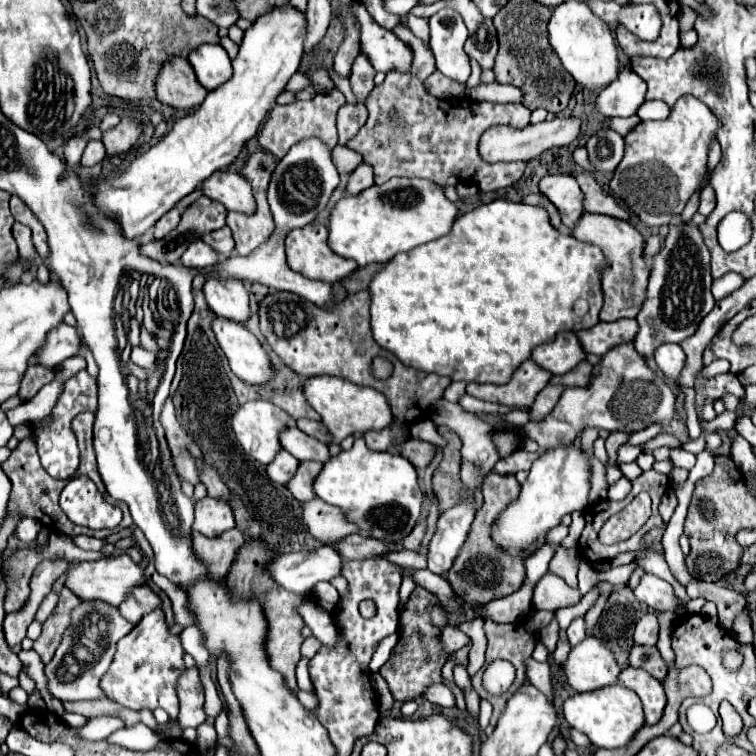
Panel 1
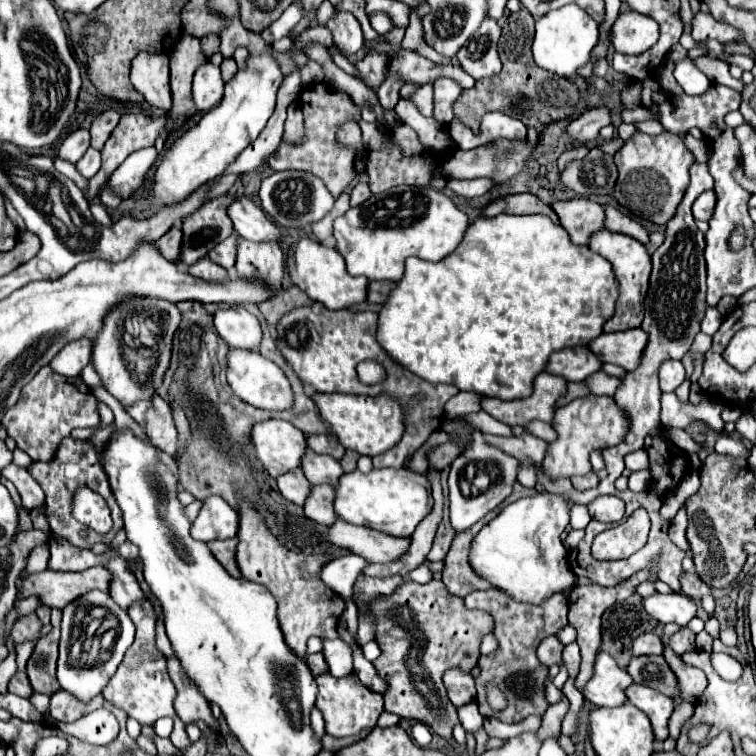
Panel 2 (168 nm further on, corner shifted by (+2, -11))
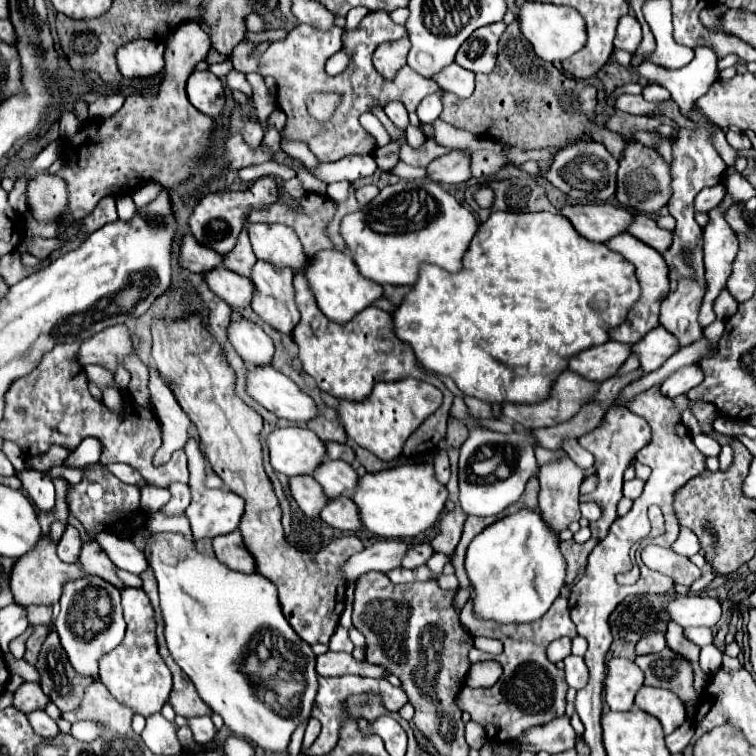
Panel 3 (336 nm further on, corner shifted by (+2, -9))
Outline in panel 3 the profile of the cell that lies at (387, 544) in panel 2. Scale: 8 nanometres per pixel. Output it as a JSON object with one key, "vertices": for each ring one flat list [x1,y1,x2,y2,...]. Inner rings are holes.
{"vertices":[[416,543,416,545,410,545,406,549,406,555,402,557,402,567,406,569,416,569,418,565,424,565,426,559,432,555,432,547,428,543]]}

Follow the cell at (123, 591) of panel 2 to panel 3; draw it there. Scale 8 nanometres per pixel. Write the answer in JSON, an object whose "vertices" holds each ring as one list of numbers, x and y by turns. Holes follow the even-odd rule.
{"vertices":[[84,543,82,545,82,555,80,555,80,565,88,575,96,575,112,585,116,585,118,589,124,589,124,583,120,581,120,577,116,575,116,565,110,561,108,553,96,543]]}

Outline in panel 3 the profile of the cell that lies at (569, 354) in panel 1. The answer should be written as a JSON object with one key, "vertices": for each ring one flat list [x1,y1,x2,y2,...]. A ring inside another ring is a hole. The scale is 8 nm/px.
{"vertices":[[608,341,586,349,586,353,580,351,578,355,570,357,568,369,582,375,584,379,600,383,610,375,614,375,618,367,628,359,628,355,630,355,630,345]]}

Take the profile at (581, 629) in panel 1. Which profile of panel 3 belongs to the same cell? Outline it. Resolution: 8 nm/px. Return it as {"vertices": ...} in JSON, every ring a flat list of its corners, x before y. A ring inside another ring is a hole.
{"vertices":[[568,655,564,659,564,671,566,671,566,681,570,687,574,689,582,689,582,685,586,685,586,677,588,677,588,669,582,657,578,655]]}

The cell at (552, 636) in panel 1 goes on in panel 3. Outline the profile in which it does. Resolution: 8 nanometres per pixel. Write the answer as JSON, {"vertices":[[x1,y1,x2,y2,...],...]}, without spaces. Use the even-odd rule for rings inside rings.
{"vertices":[[560,637,560,639,552,641,552,643,548,645,546,653,548,653,548,659,550,659,552,663,562,661,566,655,570,655,570,639,568,639,568,637]]}

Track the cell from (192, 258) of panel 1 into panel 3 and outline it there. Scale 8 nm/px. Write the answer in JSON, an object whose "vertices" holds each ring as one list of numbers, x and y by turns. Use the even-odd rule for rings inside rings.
{"vertices":[[214,267,212,271,204,273,204,279,208,287,222,297,230,307,246,307,250,305,250,297,254,291,254,285,250,285,248,277,242,277,234,271,228,271,226,267]]}

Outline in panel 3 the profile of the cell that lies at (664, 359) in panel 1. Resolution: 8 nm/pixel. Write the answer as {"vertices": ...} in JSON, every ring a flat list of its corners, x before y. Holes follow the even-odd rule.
{"vertices":[[686,365,676,369,670,377,666,377,660,385,660,391,662,395,672,399,680,393,688,393,690,387,698,385,698,381,702,381,702,371,698,369,698,365]]}

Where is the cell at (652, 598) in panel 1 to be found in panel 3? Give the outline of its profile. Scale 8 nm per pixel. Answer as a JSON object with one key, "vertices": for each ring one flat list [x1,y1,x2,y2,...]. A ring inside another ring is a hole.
{"vertices":[[690,593,670,599,666,613,682,627,714,627,722,615,722,609,718,599]]}

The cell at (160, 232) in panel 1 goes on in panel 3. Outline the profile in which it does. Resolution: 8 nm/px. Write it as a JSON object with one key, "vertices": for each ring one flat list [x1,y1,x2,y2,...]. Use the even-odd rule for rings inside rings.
{"vertices":[[186,233,180,241,180,255,178,265,192,271,192,273,206,273,206,269,214,269,222,263,222,255,198,245,190,233]]}

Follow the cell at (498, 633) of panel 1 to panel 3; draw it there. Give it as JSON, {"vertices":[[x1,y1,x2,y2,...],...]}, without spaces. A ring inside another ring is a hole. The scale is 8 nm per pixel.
{"vertices":[[472,597,468,599,468,603,462,607,462,623,464,627,470,631,470,633,478,633,478,635,486,635,486,637,494,637,494,639,500,639,504,643,504,651,500,655,490,655,490,653,484,653,480,649,472,649,470,651,470,661,498,661,504,669,502,677,488,689,472,689,472,687,464,687,460,689,458,693,458,705,462,711,468,711,472,715,474,721,478,721,484,729,486,729,486,735,488,739,492,741,516,741,528,727,534,727,534,725,542,725,542,723,548,723,550,719,554,717,560,717,564,715,564,705,566,705,566,679,564,679,564,671,560,671,554,663,550,663,546,659,546,647,550,641,562,637,562,635,576,635,576,629,574,629,574,623,570,621,568,617,568,601,564,597,558,597,554,601,554,605,548,609,548,613,544,617,540,617,538,621,532,621,532,623,508,623,508,625,502,625,502,623,496,623,496,621,488,621,488,619,478,619,474,615,474,609,472,609]]}

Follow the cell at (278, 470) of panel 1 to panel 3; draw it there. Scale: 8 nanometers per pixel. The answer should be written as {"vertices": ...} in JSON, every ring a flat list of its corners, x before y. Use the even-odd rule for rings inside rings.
{"vertices":[[312,475,290,477,290,495,308,517,318,517,322,505,326,505,328,501,322,487,314,481]]}

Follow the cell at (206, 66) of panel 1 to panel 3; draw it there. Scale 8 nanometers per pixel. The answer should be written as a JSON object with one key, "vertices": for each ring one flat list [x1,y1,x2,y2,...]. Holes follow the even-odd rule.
{"vertices":[[194,71,186,83,188,99,198,111,218,117,224,109,224,85,212,71]]}

